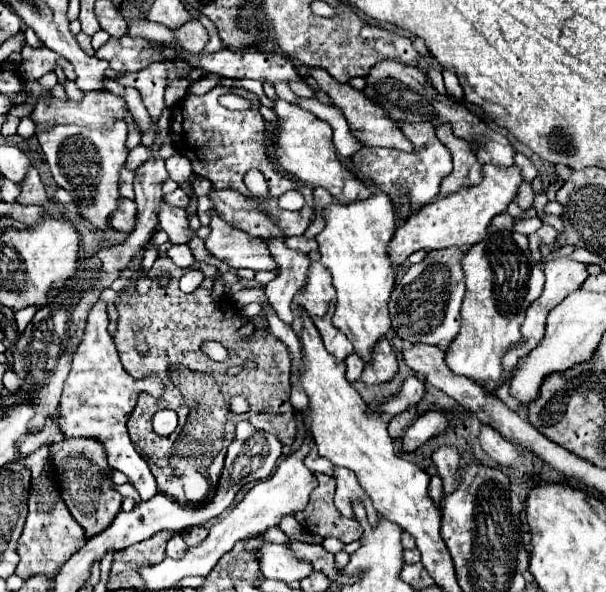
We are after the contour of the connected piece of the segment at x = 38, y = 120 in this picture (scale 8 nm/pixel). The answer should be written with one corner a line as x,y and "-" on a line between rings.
103,90
103,92
85,92
83,98
77,100
77,102
75,102
75,100
69,100
69,98
67,98
67,100
61,100
61,98
51,96
51,104
49,104
49,98
47,98
47,100
45,100
45,98
39,98
39,100
35,102
29,118
35,122
37,130
51,130
51,128
57,126
57,124
69,124
69,122
77,122
77,124
89,126
89,128
107,128
107,126
111,126
117,118
125,118
127,124
129,124
129,136
127,136
127,148
129,148
129,152
131,152
135,146
139,146
139,142
141,142
141,138
139,138
139,128
133,124
131,116
129,116
129,112
127,112
125,100
119,98
119,96
115,96
115,94
111,94
111,92
105,92
105,90

